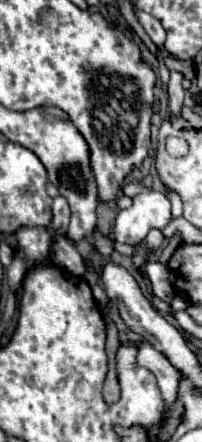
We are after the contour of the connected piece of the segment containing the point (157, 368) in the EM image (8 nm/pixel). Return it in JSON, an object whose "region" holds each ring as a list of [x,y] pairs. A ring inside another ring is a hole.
{"region":[[[140,343],[138,347],[138,365],[148,367],[156,379],[158,379],[158,387],[164,393],[164,413],[162,413],[162,423],[166,423],[168,419],[172,419],[172,411],[174,411],[174,403],[178,401],[178,389],[180,389],[180,379],[182,373],[160,353],[156,351],[150,343]]]}

